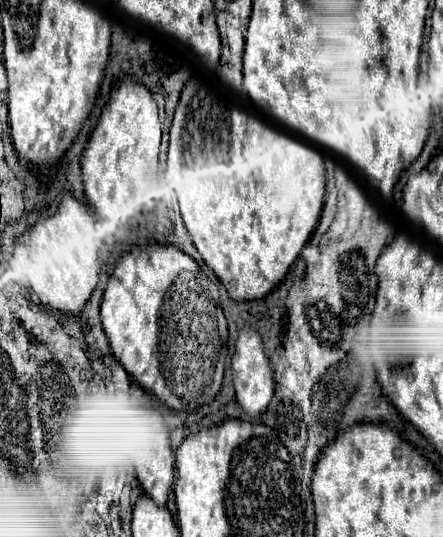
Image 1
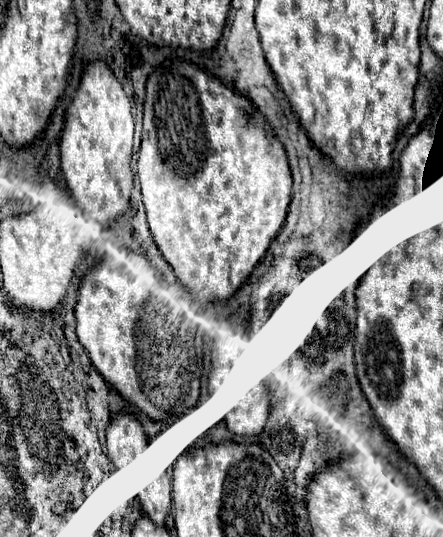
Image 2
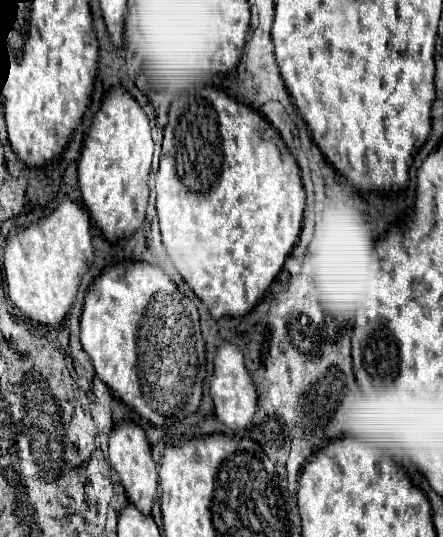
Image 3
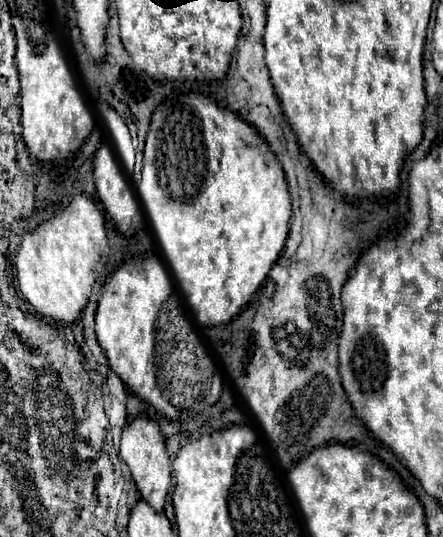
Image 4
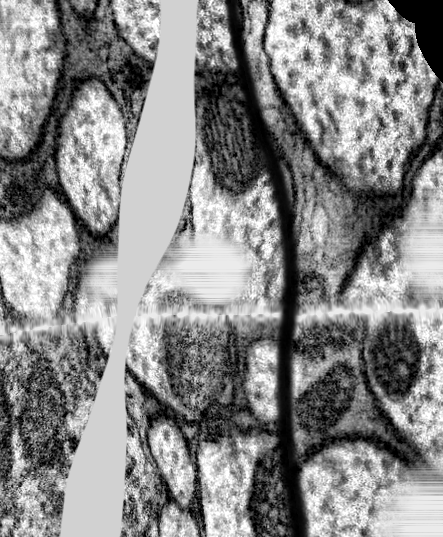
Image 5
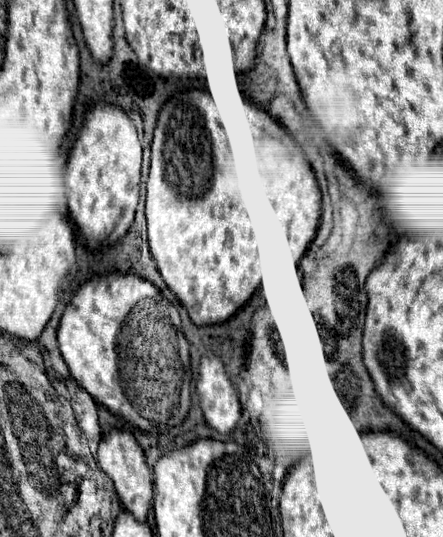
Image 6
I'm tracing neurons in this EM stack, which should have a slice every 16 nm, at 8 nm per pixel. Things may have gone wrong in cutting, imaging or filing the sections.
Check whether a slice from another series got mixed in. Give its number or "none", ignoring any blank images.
none

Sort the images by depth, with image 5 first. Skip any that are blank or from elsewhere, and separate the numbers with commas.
5, 2, 3, 4, 1, 6

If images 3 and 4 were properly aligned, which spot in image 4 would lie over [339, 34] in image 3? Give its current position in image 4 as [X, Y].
[329, 39]

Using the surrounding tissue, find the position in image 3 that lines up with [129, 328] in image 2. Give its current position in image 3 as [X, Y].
[131, 333]

